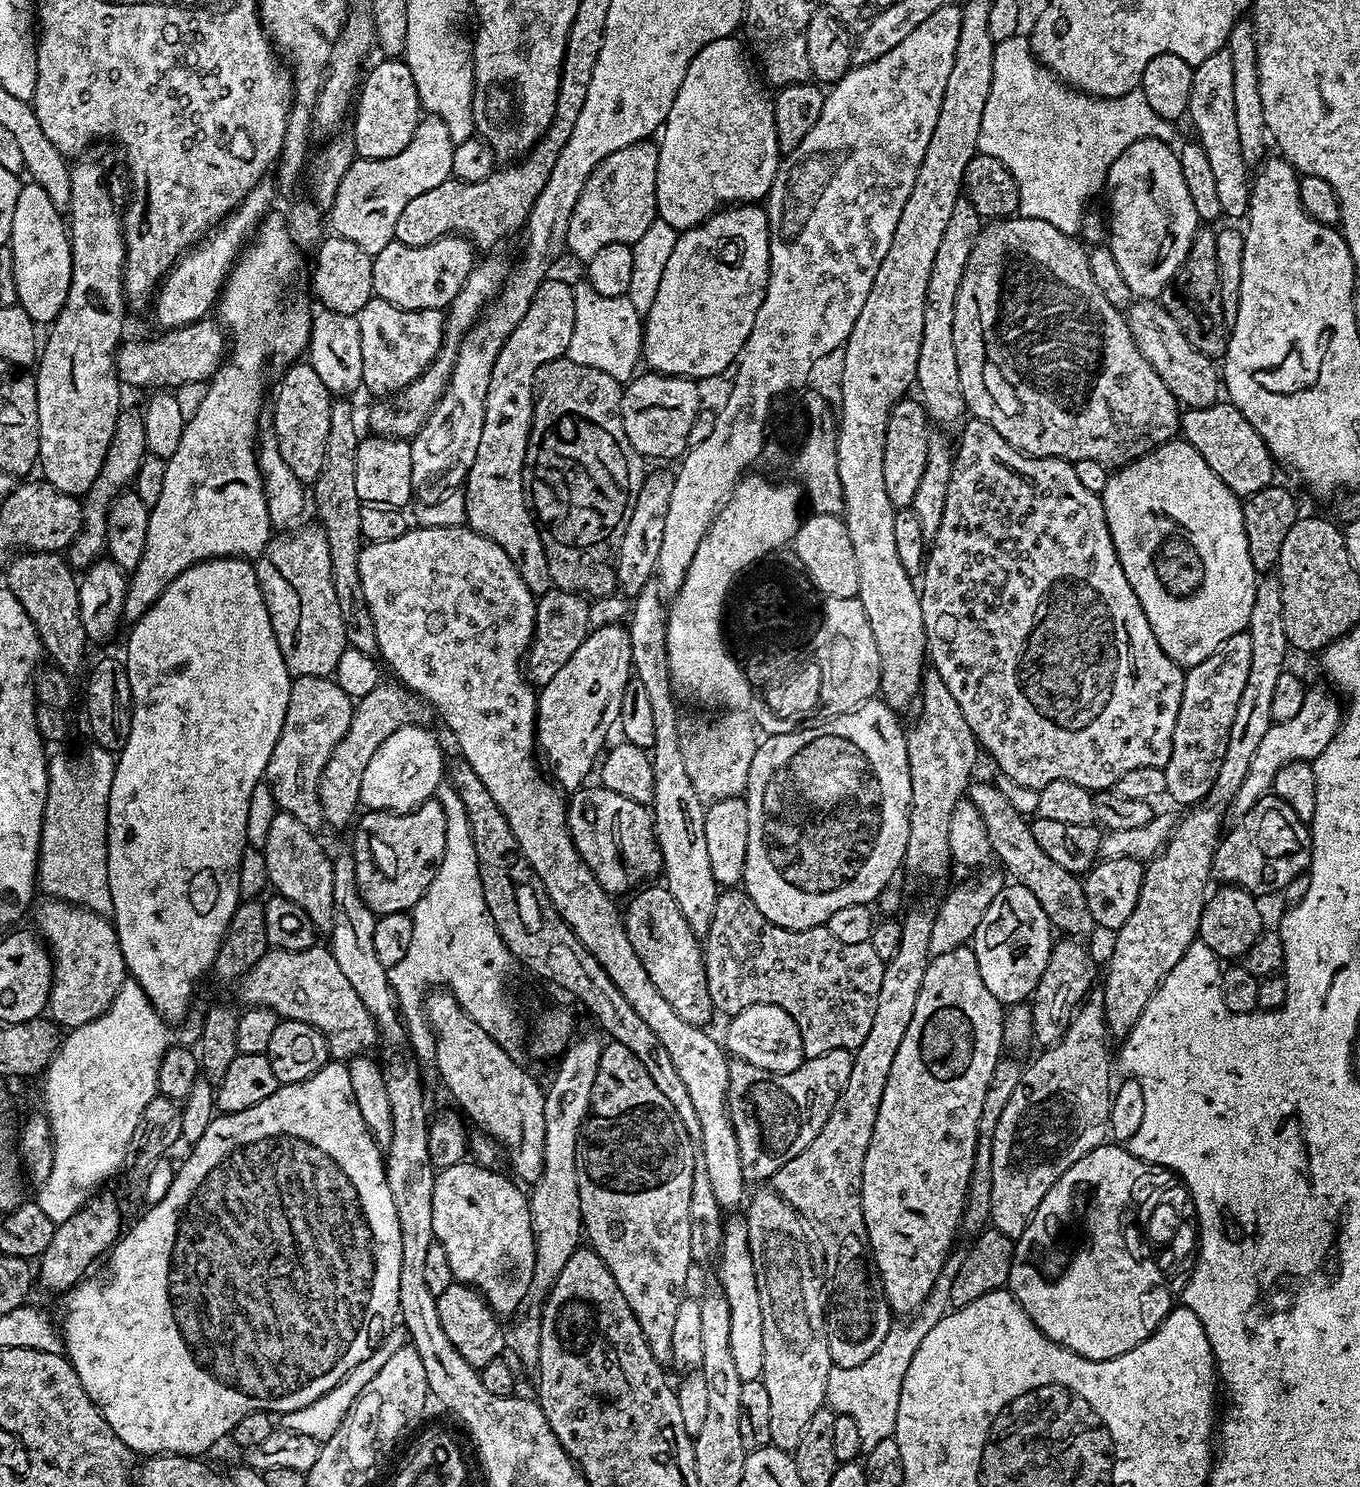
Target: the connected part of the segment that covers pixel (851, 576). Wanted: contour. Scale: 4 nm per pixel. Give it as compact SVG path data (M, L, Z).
M828 513L809 515L796 532L794 549L817 593L834 598L859 597L858 558L854 558L854 542L850 542L848 527L839 515L831 516Z

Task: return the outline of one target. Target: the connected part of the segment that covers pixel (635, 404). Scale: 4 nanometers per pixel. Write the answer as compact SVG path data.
M663 374L637 375L623 389L620 398L620 417L630 438L630 446L645 458L653 456L656 462L668 462L671 456L683 457L690 445L690 426L700 413L700 388L695 379L687 376L665 376Z

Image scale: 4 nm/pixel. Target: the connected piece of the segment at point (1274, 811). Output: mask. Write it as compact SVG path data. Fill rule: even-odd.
M1267 794L1232 829L1223 833L1212 855L1212 876L1232 886L1245 888L1257 897L1280 892L1296 876L1309 871L1312 834L1309 825L1282 798Z

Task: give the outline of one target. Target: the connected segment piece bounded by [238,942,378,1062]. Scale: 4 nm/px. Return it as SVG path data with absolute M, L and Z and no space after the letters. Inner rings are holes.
M317 942L302 950L272 948L239 977L241 1005L268 1008L277 1017L306 1022L328 1037L331 1055L344 1062L378 1040L376 1022L338 967L331 947Z

